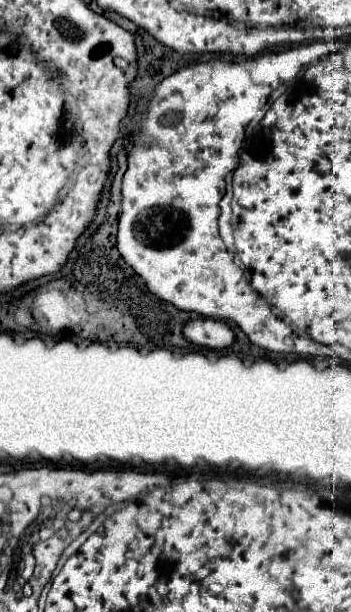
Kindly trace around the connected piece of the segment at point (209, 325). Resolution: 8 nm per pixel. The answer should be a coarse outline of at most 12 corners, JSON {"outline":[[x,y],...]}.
{"outline":[[190,320],[184,336],[212,350],[236,340],[224,320]]}

